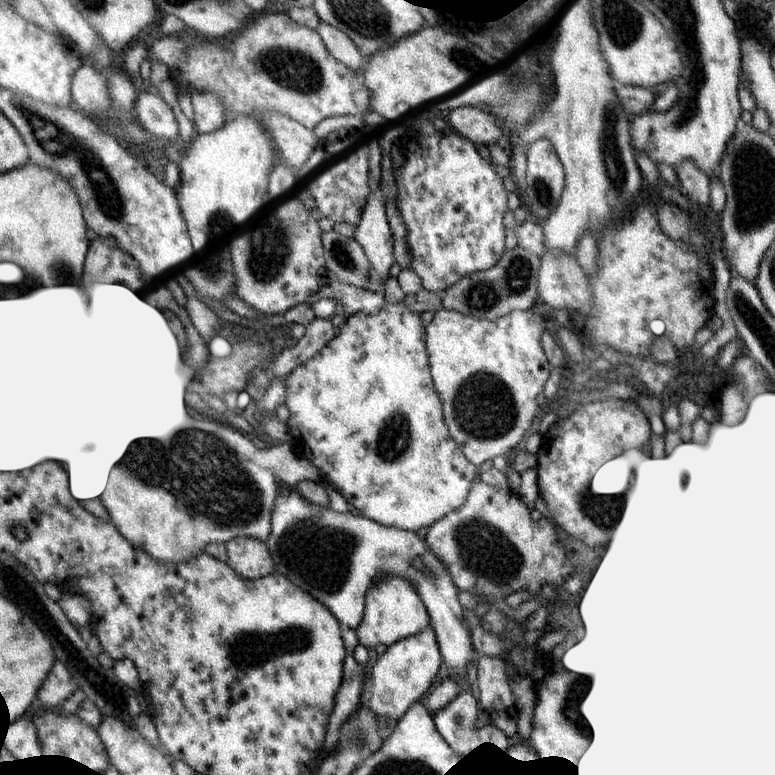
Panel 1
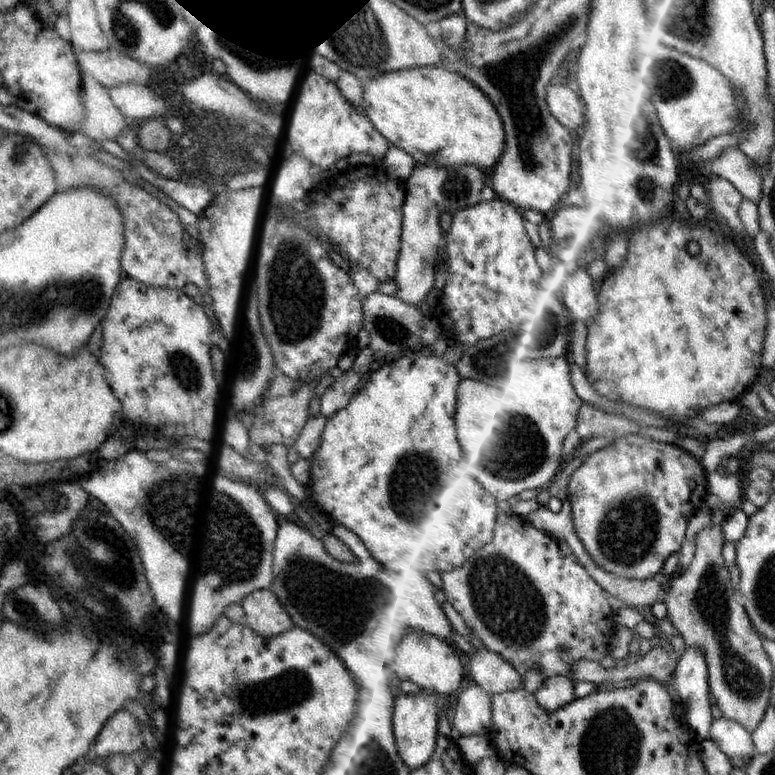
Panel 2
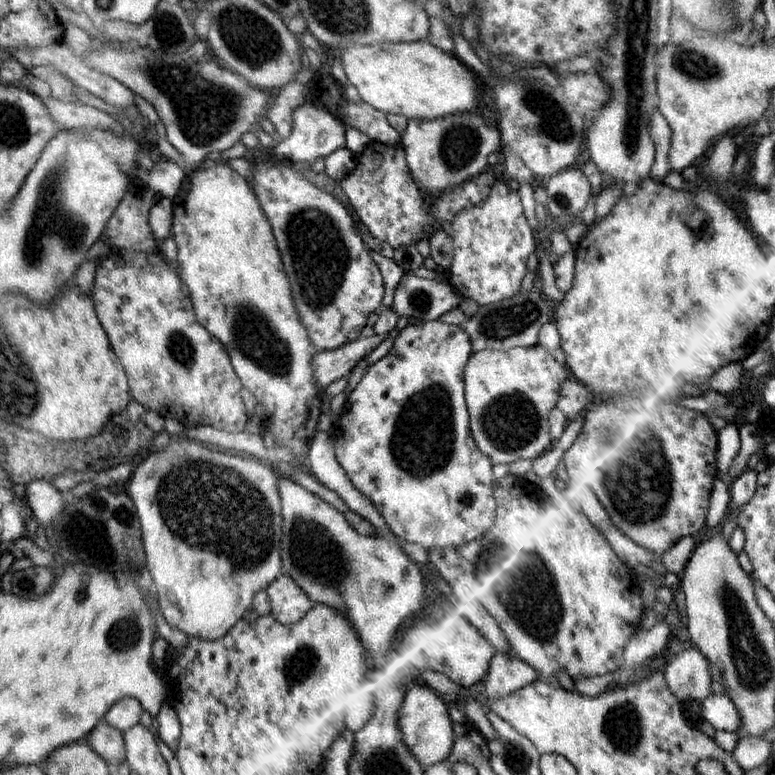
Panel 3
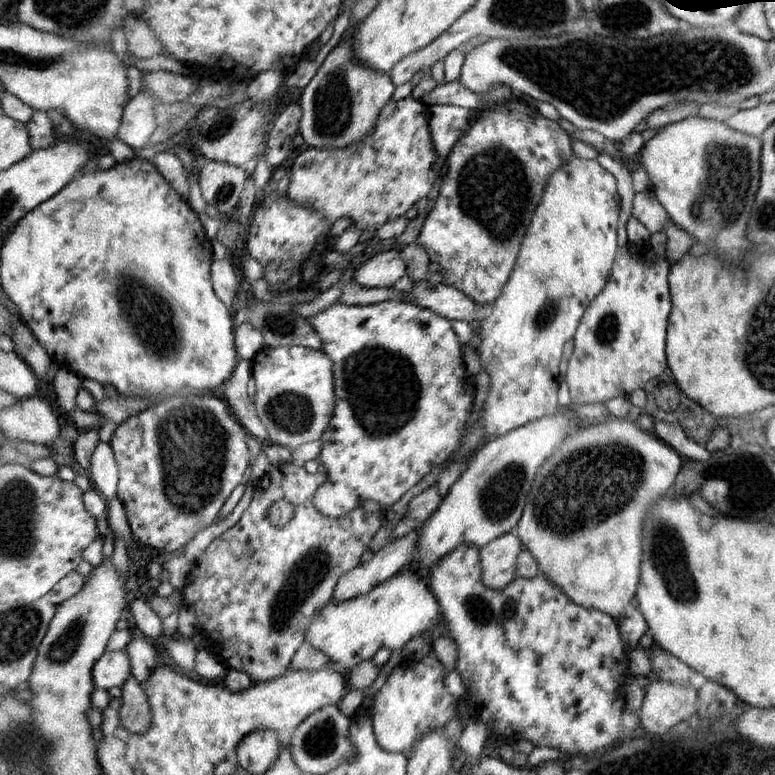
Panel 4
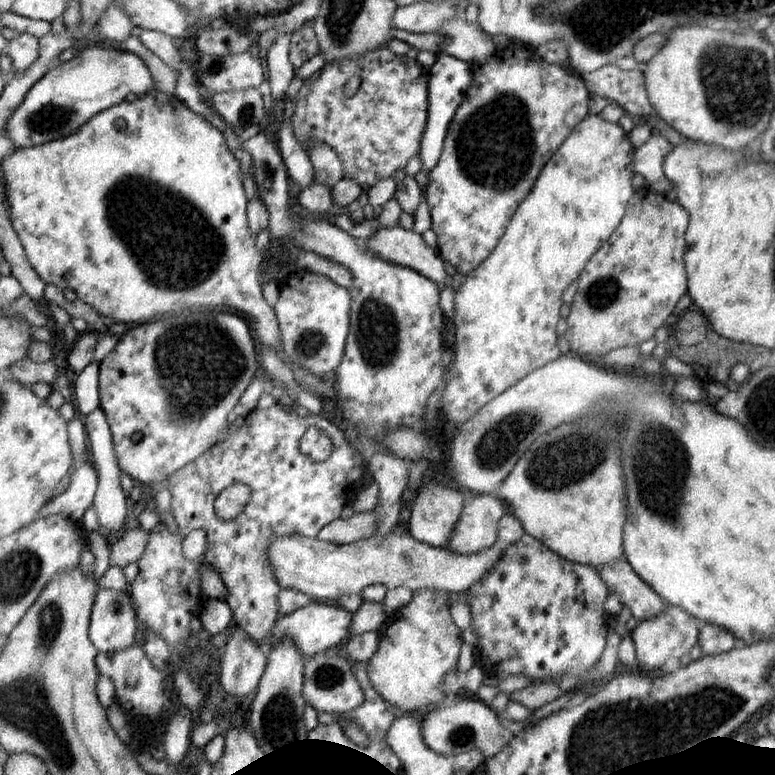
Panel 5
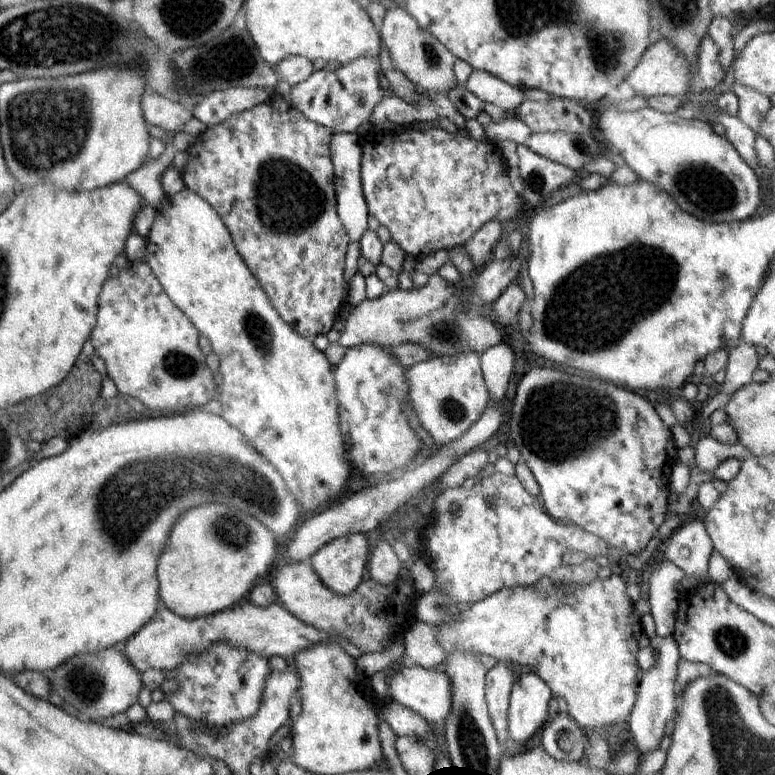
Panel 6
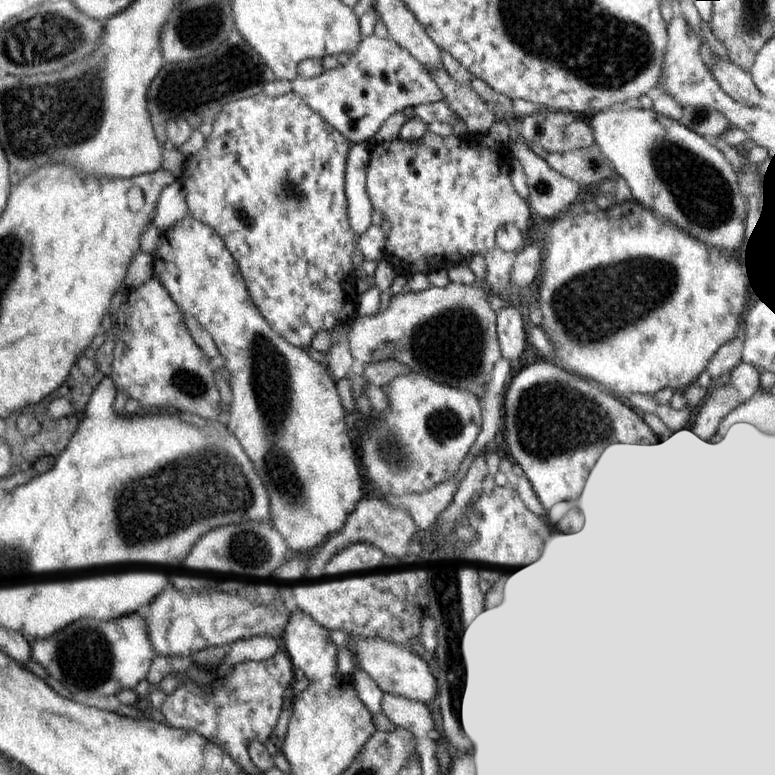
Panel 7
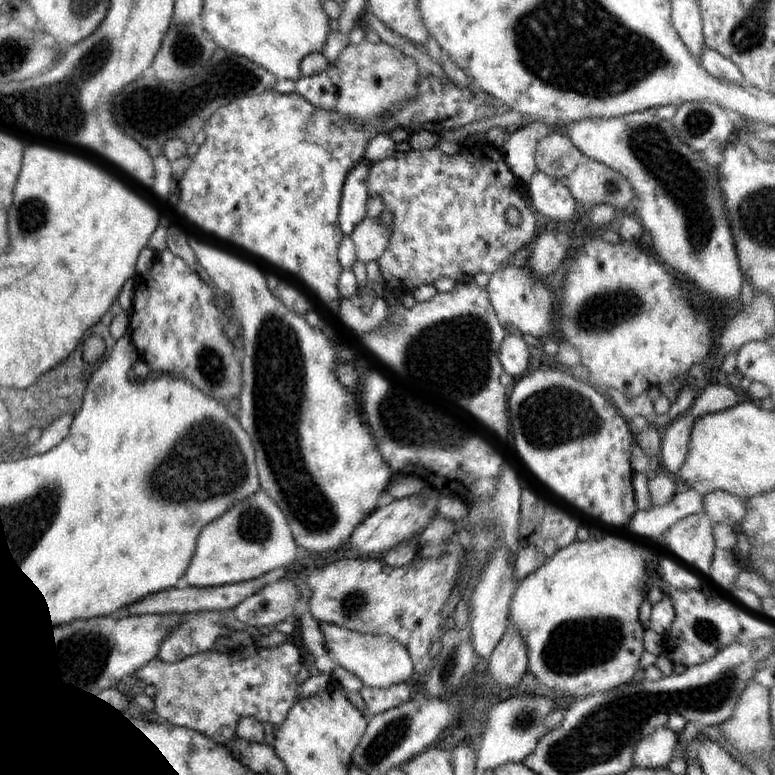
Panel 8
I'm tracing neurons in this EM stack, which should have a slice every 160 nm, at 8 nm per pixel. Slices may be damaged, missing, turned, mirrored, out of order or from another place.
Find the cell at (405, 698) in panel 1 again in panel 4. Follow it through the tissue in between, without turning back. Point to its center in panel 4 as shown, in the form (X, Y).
(411, 700)

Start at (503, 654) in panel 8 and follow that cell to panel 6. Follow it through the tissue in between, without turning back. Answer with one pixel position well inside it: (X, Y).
(529, 702)

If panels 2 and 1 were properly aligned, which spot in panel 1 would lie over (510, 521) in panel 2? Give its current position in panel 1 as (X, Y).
(484, 481)

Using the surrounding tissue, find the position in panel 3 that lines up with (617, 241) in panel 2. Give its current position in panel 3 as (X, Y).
(609, 222)

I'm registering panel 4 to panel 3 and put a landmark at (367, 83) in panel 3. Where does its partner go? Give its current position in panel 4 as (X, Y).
(416, 38)

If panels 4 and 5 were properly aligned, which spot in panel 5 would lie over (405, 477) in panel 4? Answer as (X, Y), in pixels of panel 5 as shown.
(392, 435)

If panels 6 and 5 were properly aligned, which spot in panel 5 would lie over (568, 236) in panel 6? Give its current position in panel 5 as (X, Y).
(209, 168)

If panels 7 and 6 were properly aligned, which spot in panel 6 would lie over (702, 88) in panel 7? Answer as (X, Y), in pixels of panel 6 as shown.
(702, 84)

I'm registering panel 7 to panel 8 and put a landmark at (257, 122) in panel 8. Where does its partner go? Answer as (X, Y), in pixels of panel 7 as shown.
(269, 119)

